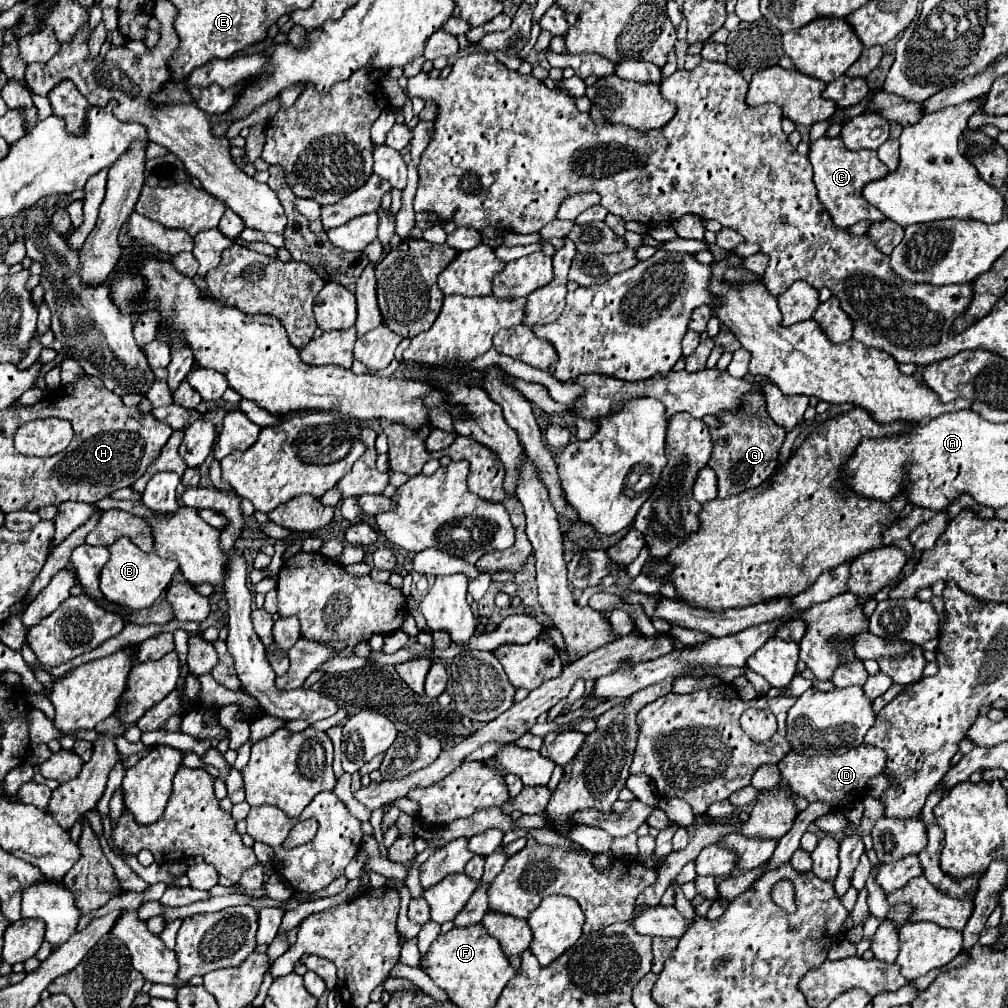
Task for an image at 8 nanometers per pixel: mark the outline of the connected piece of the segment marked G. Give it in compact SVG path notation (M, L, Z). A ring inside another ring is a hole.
M749 396L749 408L745 408L745 412L719 418L723 426L711 428L713 456L709 468L713 468L719 478L719 498L727 498L747 488L757 488L775 474L777 454L787 432L769 418L763 396Z

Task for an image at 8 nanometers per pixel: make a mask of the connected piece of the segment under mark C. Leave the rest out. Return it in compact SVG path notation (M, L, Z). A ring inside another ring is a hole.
M823 136L817 142L811 142L807 158L815 172L817 196L821 200L821 204L829 210L829 214L837 226L849 228L861 220L871 220L871 222L885 220L885 216L861 196L861 190L865 184L869 184L877 178L885 178L889 172L887 166L877 158L875 150L849 150L849 148L845 148L841 138Z

